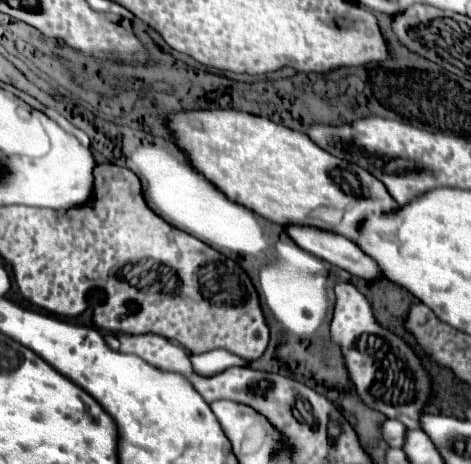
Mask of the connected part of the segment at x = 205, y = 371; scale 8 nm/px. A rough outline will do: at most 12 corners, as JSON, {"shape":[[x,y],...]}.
{"shape":[[224,349],[190,355],[192,369],[202,377],[248,365]]}

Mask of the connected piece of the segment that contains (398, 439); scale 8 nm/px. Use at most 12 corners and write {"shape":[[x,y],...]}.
{"shape":[[384,421],[382,435],[390,447],[404,447],[406,427]]}

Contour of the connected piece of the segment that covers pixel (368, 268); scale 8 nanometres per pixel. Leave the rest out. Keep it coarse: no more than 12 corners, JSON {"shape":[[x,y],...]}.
{"shape":[[286,227],[308,253],[366,281],[384,271],[356,243],[314,227]]}

